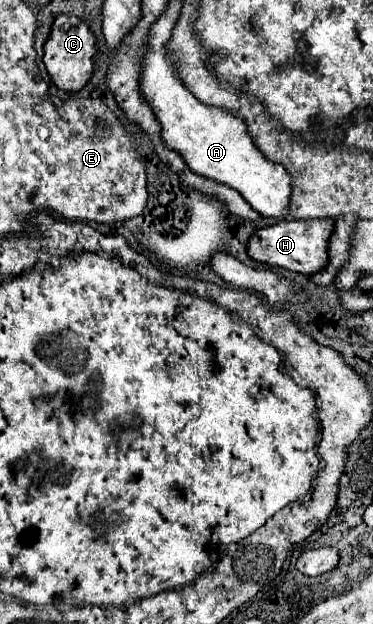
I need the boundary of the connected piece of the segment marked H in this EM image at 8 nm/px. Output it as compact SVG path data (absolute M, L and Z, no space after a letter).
M307 219L307 221L279 221L271 227L259 229L247 245L247 253L257 263L267 263L273 267L283 267L289 271L313 275L329 263L327 243L333 233L333 219Z

